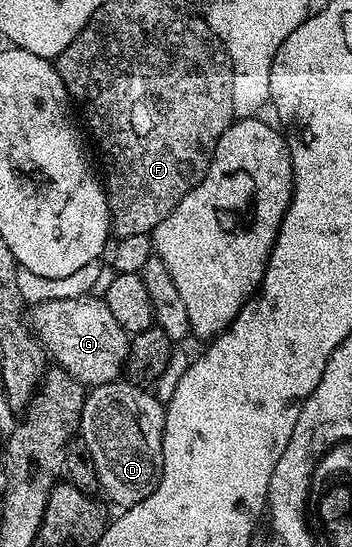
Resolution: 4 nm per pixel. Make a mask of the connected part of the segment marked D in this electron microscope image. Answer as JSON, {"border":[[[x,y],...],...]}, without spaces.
{"border":[[[118,379],[116,381],[108,381],[106,385],[95,385],[88,390],[85,398],[85,406],[83,407],[81,426],[79,430],[80,440],[85,440],[83,446],[84,452],[87,454],[95,474],[96,482],[105,488],[105,493],[120,507],[128,507],[139,503],[143,499],[147,499],[147,495],[151,495],[151,491],[155,491],[155,487],[159,487],[161,482],[161,472],[163,471],[163,437],[165,435],[165,405],[162,402],[157,402],[151,394],[145,389],[140,389],[137,385],[128,385],[125,379]]]}

